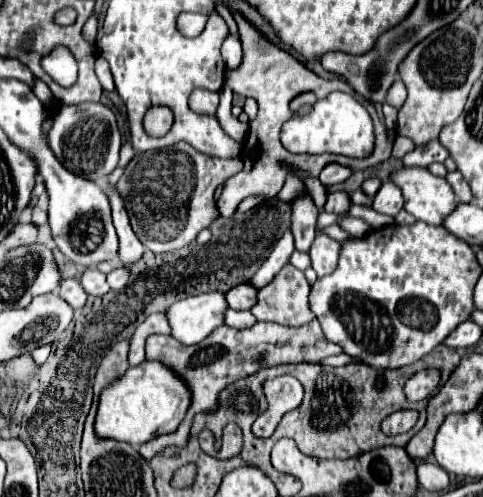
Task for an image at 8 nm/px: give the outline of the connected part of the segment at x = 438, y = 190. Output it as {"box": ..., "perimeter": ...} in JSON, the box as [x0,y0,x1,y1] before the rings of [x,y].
{"box":[389,166,457,226],"perimeter":[[[405,166],[401,170],[393,170],[389,180],[401,188],[405,210],[427,224],[439,226],[457,206],[455,194],[445,178],[433,176],[427,168]]]}

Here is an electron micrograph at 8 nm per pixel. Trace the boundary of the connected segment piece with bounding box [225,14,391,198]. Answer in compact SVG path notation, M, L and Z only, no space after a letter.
M235 14L235 20L237 20L237 26L239 26L239 34L241 34L241 44L243 44L243 62L237 70L227 70L225 74L225 84L237 92L237 94L243 94L243 96L251 96L257 100L259 104L259 114L257 118L249 124L249 136L245 138L243 142L243 150L241 150L241 160L243 160L243 170L239 174L253 174L255 180L259 182L257 186L257 194L261 196L267 196L267 198L273 198L281 186L283 186L283 180L285 176L289 174L287 168L281 168L279 162L285 160L285 162L291 162L295 168L299 170L307 170L311 172L313 176L319 176L319 170L329 164L329 162L339 162L343 166L351 166L353 172L357 170L365 170L369 166L375 166L383 160L389 158L391 154L391 142L387 142L387 132L385 132L385 126L381 124L375 108L371 102L367 102L363 96L361 98L361 104L367 108L371 120L373 120L373 128L375 128L375 146L373 146L373 152L365 158L351 158L351 156L343 156L343 154L291 154L287 152L283 146L281 146L281 140L279 140L279 132L281 132L281 126L293 116L293 112L289 110L289 102L291 98L295 98L295 94L301 94L305 90L313 90L317 98L325 98L329 92L333 90L341 90L341 92L349 92L353 96L357 96L351 86L341 80L341 78L335 78L335 80L323 80L319 78L317 74L313 74L309 68L305 68L299 60L295 60L289 52L273 46L271 42L267 42L247 20L243 20L239 14Z

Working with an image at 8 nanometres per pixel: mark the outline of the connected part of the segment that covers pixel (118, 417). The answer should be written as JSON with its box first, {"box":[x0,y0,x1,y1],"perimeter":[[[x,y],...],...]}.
{"box":[95,360,191,446],"perimeter":[[[145,360],[143,364],[129,368],[119,382],[113,382],[103,390],[95,420],[95,430],[103,438],[115,438],[141,446],[161,434],[171,434],[179,428],[191,406],[191,390],[187,382],[171,370],[171,366],[159,360]]]}

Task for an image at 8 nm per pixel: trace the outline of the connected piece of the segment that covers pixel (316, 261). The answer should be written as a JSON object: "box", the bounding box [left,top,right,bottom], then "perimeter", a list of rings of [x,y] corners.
{"box":[311,234,339,276],"perimeter":[[[317,234],[311,246],[311,266],[317,272],[317,276],[327,276],[335,270],[337,258],[339,258],[339,242],[331,240],[325,234]]]}

